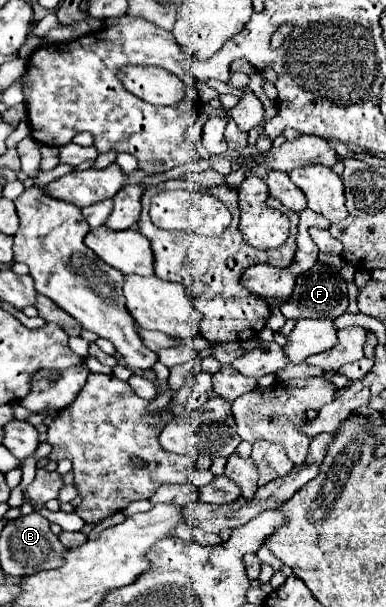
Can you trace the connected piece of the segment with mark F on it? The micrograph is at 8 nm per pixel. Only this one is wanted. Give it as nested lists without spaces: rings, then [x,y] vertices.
[[[317,262],[311,270],[307,270],[305,274],[299,274],[299,278],[295,282],[295,290],[293,290],[291,300],[287,304],[283,304],[279,310],[285,314],[285,318],[291,318],[291,320],[319,318],[319,316],[337,318],[337,316],[341,316],[347,310],[347,306],[349,306],[347,282],[339,274],[339,270],[335,270],[329,264]]]

